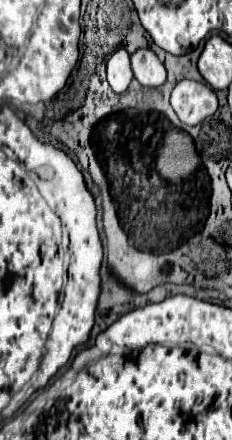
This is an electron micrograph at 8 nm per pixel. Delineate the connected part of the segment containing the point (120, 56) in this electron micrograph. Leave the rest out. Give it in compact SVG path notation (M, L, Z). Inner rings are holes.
M118 48L110 60L106 62L108 66L108 84L112 86L112 90L116 94L122 94L126 92L128 84L132 82L132 68L130 68L130 54L122 48Z

